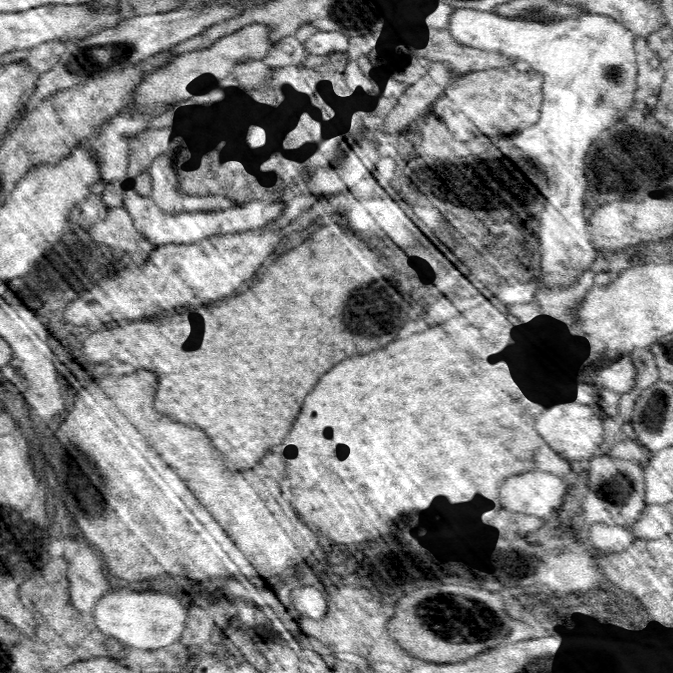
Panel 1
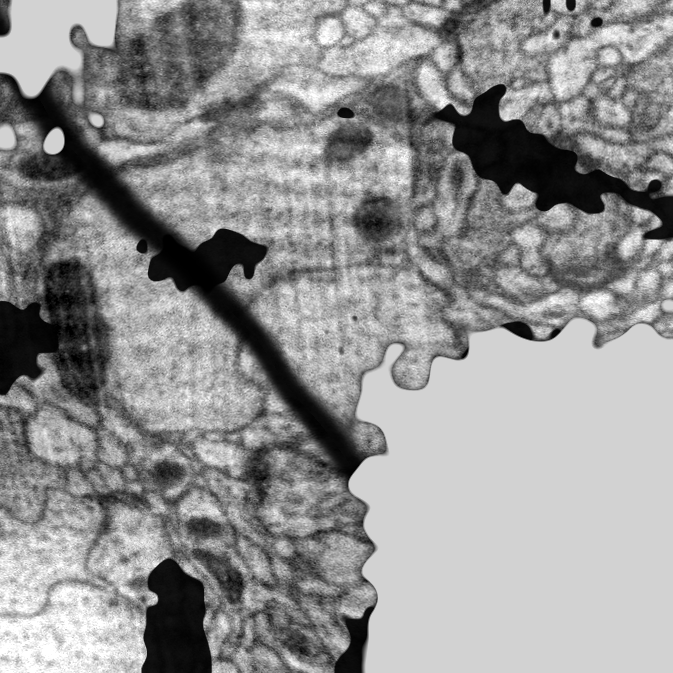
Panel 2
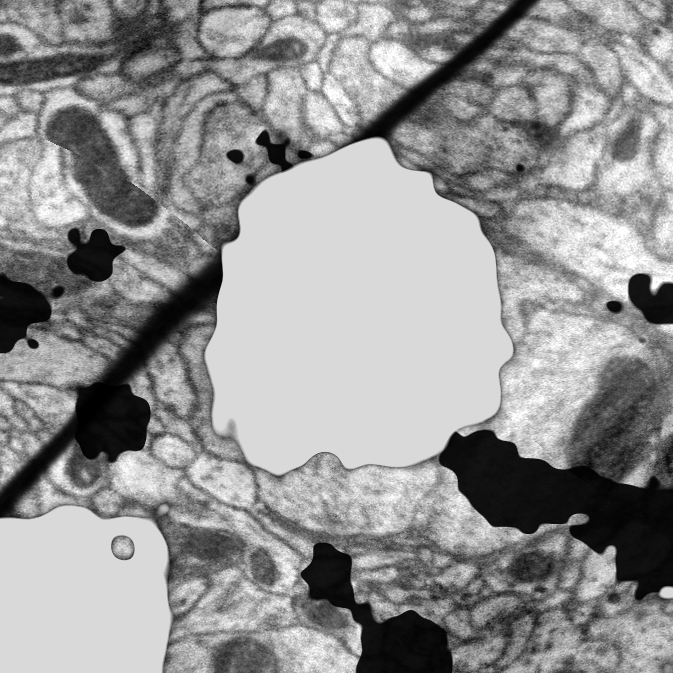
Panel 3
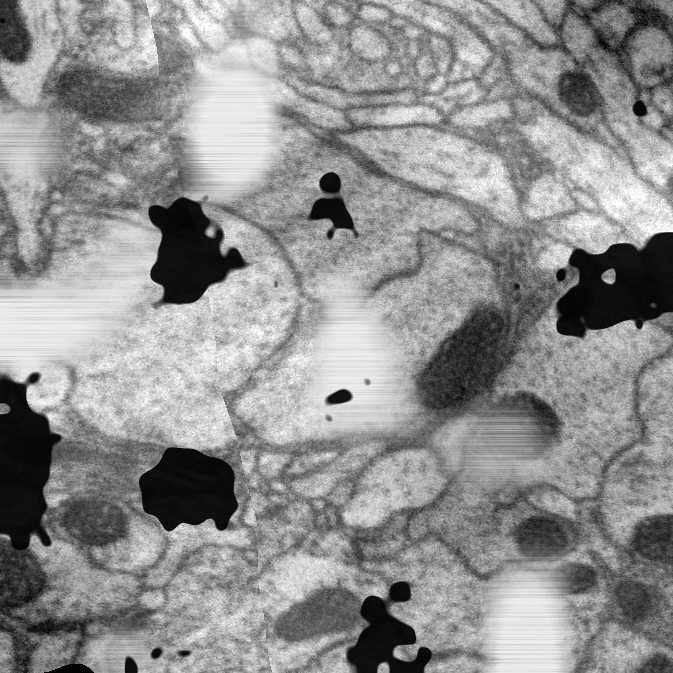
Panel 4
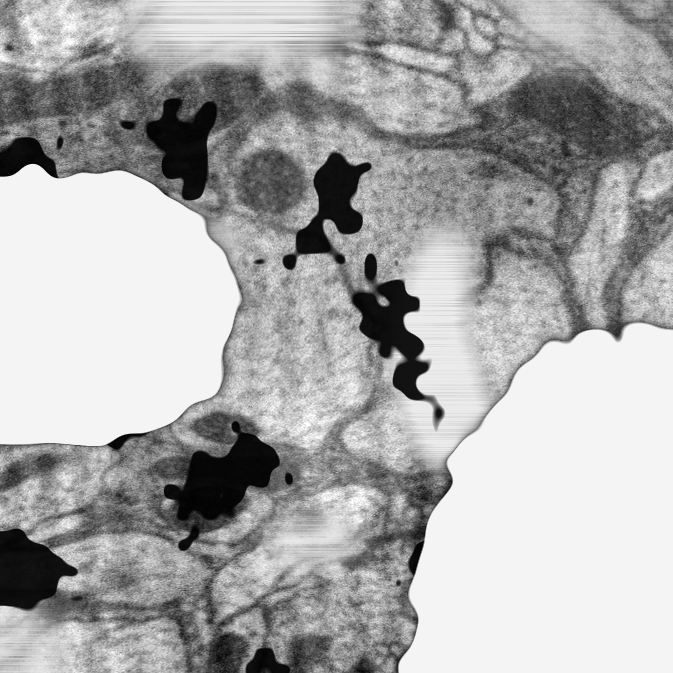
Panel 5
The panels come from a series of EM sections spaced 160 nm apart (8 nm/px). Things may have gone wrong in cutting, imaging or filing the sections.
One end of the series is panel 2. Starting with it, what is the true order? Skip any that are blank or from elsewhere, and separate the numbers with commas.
2, 3, 4, 1, 5

